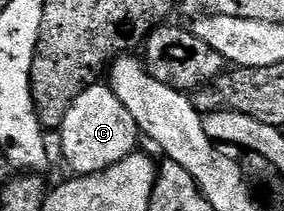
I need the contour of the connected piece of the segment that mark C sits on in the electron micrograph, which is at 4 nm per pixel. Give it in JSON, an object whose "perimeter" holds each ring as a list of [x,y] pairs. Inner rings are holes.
{"perimeter":[[[106,83],[88,87],[83,93],[76,95],[76,99],[70,104],[64,115],[64,123],[60,132],[64,143],[62,159],[65,168],[70,168],[69,172],[74,175],[99,173],[112,167],[116,163],[120,163],[120,159],[124,159],[130,153],[135,152],[139,148],[138,141],[140,142],[136,119],[132,119],[132,115],[128,115],[128,107],[124,107],[124,103],[120,103],[120,99],[116,99],[116,95]]]}

